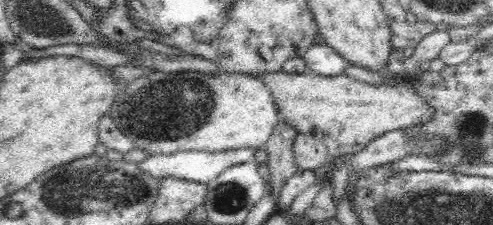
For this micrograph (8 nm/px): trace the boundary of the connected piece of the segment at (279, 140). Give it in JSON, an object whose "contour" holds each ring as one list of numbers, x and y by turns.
{"contour":[[279,119,264,147,268,153,267,166,275,196,278,195,282,183,300,170,294,158,294,140,297,135,298,131,288,125,287,121]]}

